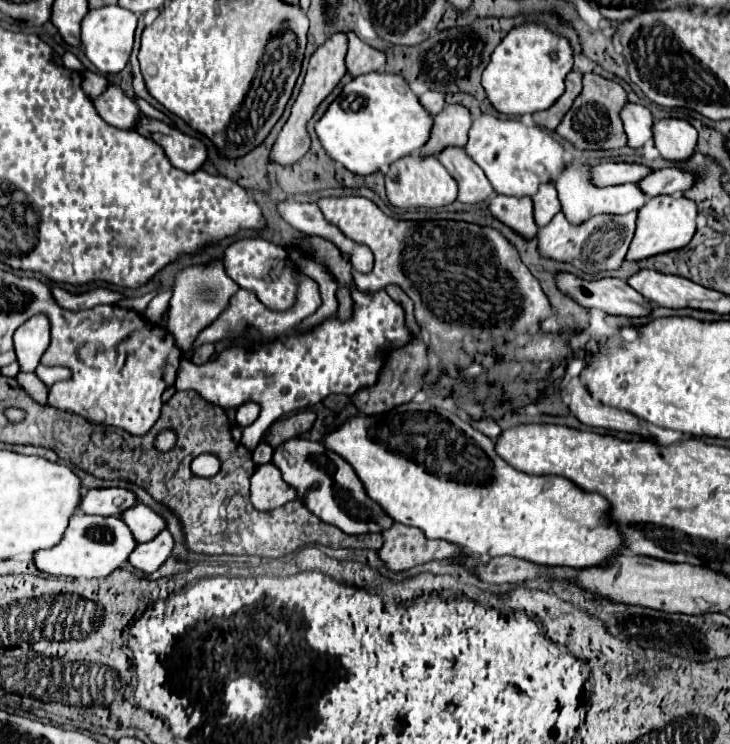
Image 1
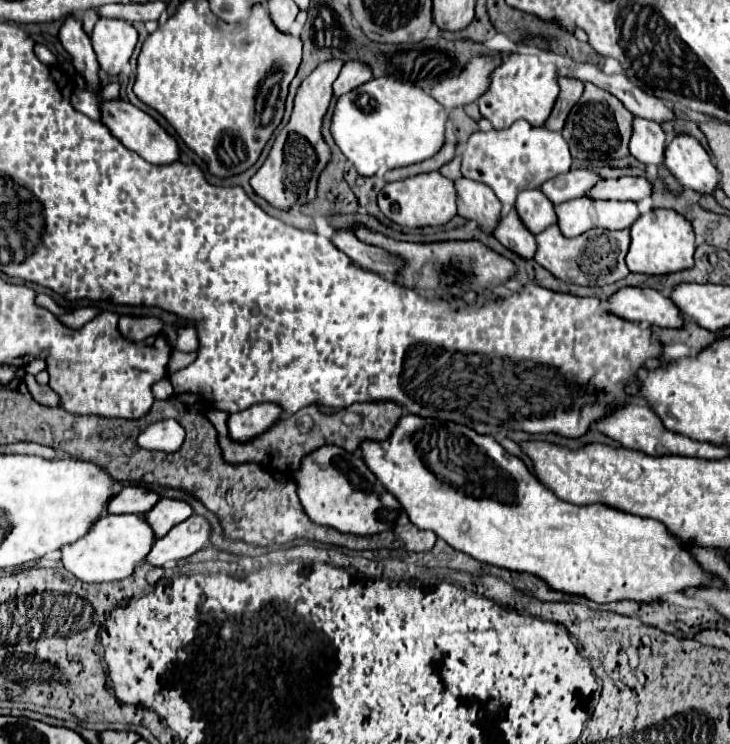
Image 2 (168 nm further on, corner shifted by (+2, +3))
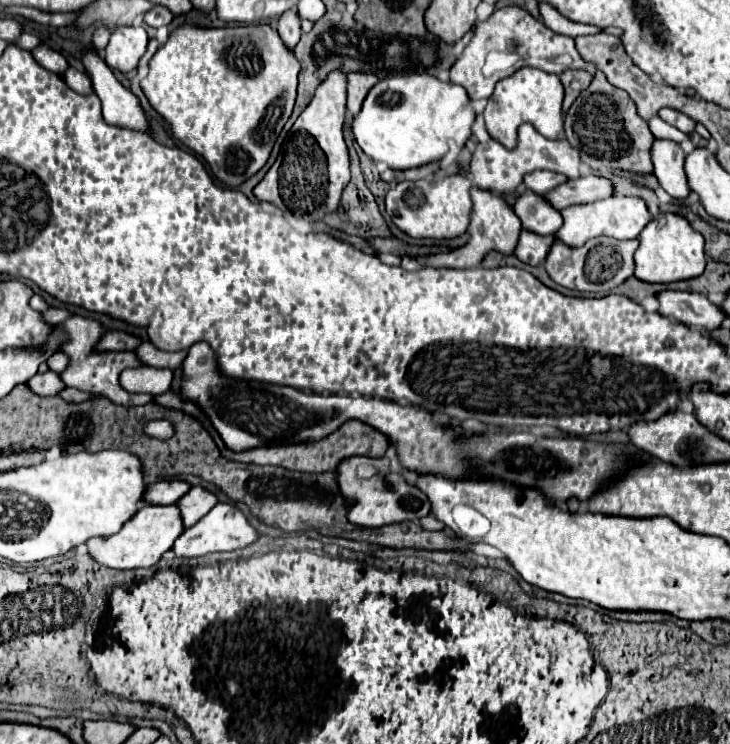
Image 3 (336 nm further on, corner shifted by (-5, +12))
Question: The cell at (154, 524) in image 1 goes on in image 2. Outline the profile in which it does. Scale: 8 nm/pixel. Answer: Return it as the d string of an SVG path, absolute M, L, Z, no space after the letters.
M159 499L157 505L145 513L145 519L155 531L155 537L163 537L169 533L173 525L185 521L191 515L193 515L193 509L185 501Z

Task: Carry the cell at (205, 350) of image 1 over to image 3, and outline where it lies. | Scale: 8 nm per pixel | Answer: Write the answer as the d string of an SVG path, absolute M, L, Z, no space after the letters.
M142 342L136 350L136 356L142 364L148 364L148 366L156 366L156 368L178 368L186 356L186 352L162 352L158 348L154 348L150 342Z

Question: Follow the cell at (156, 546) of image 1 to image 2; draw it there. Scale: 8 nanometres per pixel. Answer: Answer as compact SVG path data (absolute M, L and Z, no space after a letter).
M191 515L181 525L175 525L165 537L157 539L145 561L155 567L163 567L171 561L193 555L205 543L209 543L209 523L199 515Z

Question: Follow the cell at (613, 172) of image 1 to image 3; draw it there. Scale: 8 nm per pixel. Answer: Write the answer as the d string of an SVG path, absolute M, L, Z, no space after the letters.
M534 170L534 172L528 172L524 176L524 188L540 194L540 192L548 192L550 188L556 188L558 184L566 182L564 176L558 176L556 172L548 172L548 170Z

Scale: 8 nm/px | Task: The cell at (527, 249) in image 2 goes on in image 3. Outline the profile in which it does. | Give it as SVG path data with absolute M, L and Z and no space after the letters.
M524 232L518 240L518 248L516 248L516 258L528 266L540 266L548 252L550 246L554 244L554 236L534 236L532 232Z

